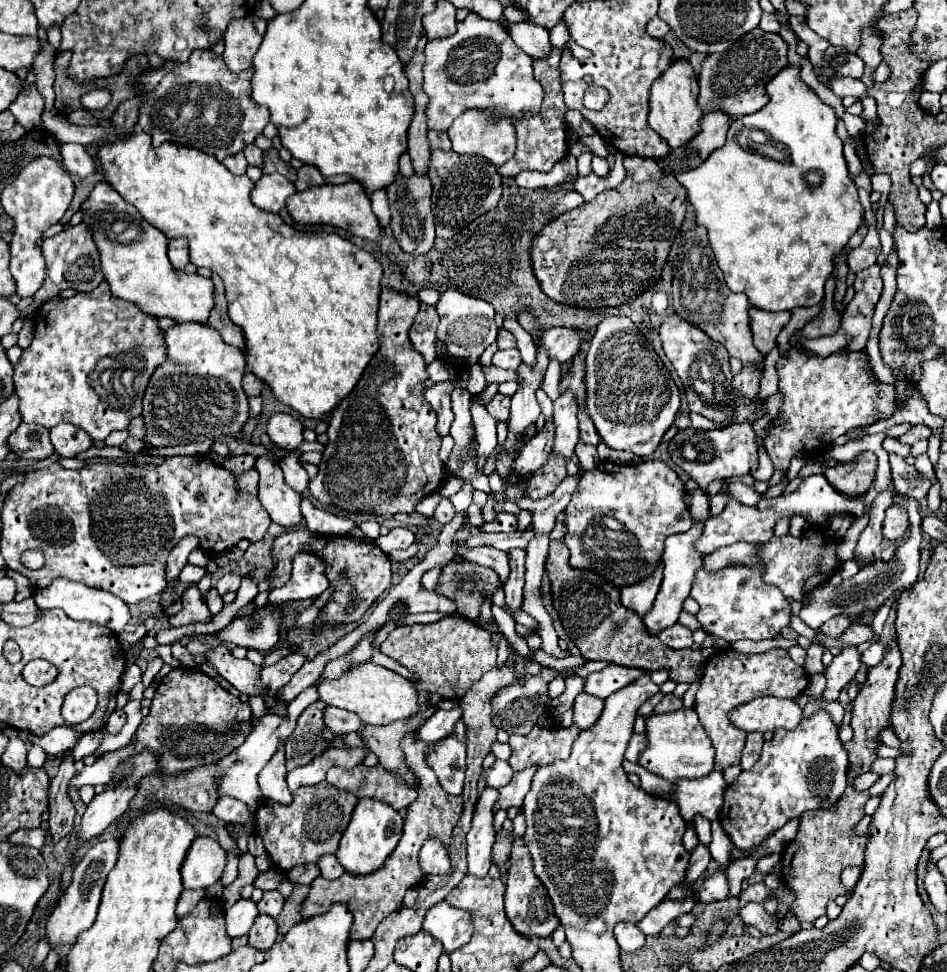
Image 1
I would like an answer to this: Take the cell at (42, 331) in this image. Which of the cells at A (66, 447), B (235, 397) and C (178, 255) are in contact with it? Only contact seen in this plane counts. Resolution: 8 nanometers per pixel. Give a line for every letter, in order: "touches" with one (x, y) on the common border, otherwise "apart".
A: touches (76, 426)
B: touches (153, 372)
C: apart

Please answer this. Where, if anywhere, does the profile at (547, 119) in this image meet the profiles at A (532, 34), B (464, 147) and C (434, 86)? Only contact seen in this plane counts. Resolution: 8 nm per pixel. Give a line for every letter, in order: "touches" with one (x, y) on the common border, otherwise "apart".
A: touches (544, 55)
B: touches (515, 144)
C: touches (542, 90)

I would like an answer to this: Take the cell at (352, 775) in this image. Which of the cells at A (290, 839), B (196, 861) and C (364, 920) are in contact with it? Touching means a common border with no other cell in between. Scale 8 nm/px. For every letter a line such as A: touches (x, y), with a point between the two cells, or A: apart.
A: touches (341, 788)
B: apart
C: touches (413, 800)

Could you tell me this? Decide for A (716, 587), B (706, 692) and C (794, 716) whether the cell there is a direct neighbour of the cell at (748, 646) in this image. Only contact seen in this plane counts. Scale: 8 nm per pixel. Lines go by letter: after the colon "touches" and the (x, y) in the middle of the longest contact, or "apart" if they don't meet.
A: touches (752, 639)
B: touches (758, 652)
C: apart

